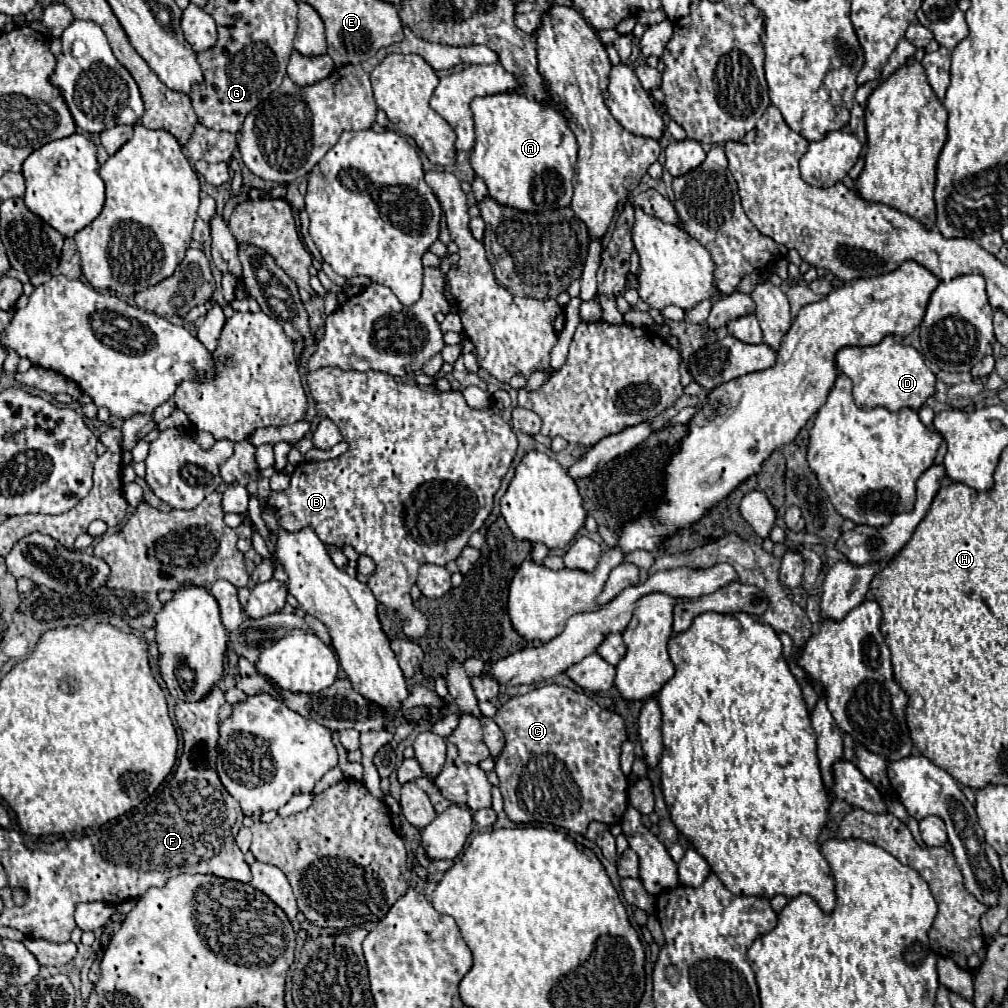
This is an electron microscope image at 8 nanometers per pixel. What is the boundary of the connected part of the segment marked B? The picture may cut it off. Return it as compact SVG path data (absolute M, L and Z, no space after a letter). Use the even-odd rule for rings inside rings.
M325 367L325 369L317 369L317 371L309 371L307 373L307 383L309 383L309 391L313 395L313 399L317 401L317 411L325 417L329 417L337 427L339 431L343 433L343 439L349 443L349 451L343 453L341 457L337 459L329 459L329 461L313 461L313 463L299 463L291 475L291 485L287 491L281 491L281 493L271 493L269 499L267 499L267 505L271 509L277 509L277 519L279 519L279 525L281 529L289 531L289 533L297 533L301 529L307 529L311 527L317 537L323 541L325 547L343 547L343 545L349 545L353 547L357 553L361 555L367 555L375 561L377 569L375 573L369 577L369 589L373 591L375 599L379 603L383 603L385 607L391 607L395 609L401 619L403 619L403 631L407 637L411 639L419 639L425 629L427 629L427 619L423 617L421 611L417 611L413 607L413 601L409 597L409 589L415 585L415 573L417 573L417 567L423 565L423 563L435 563L435 565L447 565L451 559L457 559L459 553L463 551L463 547L467 545L471 533L479 531L481 525L485 523L485 519L489 517L491 509L493 509L493 497L501 485L501 479L507 475L507 469L511 467L511 461L517 453L517 437L513 433L513 429L509 427L507 421L501 419L499 413L495 413L493 409L487 409L487 411L479 411L479 409L473 409L465 403L461 391L447 391L447 393L441 393L441 391L433 391L433 389L421 389L417 385L405 385L405 383L397 383L391 375L385 375L385 373L379 373L379 371L367 371L367 373L359 373L359 371L341 371L341 369L335 369L335 367Z

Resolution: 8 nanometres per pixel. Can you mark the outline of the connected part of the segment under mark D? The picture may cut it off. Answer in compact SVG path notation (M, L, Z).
M887 335L879 345L873 347L841 349L837 353L837 369L853 381L853 399L859 407L885 407L889 411L911 407L919 411L923 403L935 395L937 377L921 353L911 345L897 343L893 335Z

